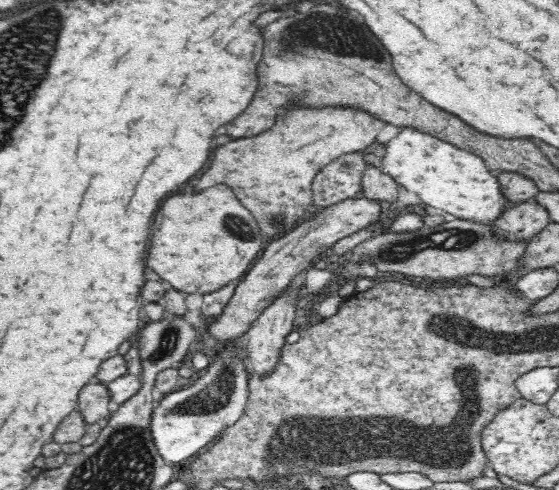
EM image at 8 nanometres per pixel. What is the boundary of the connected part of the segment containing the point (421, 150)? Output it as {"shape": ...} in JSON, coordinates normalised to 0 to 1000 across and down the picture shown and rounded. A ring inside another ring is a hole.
{"shape":[[[721,261],[721,267],[710,280],[701,282],[698,290],[692,290],[691,296],[694,298],[691,302],[692,318],[689,318],[682,341],[685,351],[703,361],[710,376],[725,380],[732,392],[739,388],[739,396],[746,396],[753,412],[760,412],[775,424],[785,424],[785,429],[807,437],[818,449],[839,449],[852,455],[871,453],[878,459],[916,420],[911,406],[903,402],[903,394],[896,390],[889,361],[878,353],[866,329],[846,312],[737,261]]]}

